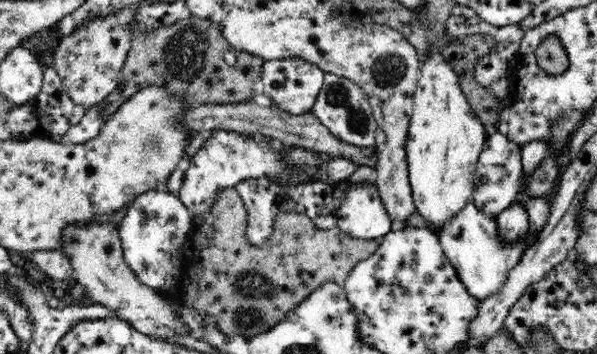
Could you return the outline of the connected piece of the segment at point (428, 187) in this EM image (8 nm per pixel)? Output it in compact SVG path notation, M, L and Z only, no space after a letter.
M429 51L420 67L420 77L415 90L414 110L405 142L408 178L412 187L412 196L416 212L423 220L431 223L435 230L441 230L451 219L471 201L474 192L476 163L483 144L487 139L488 130L483 122L472 113L460 86L458 73L443 59L440 51Z

